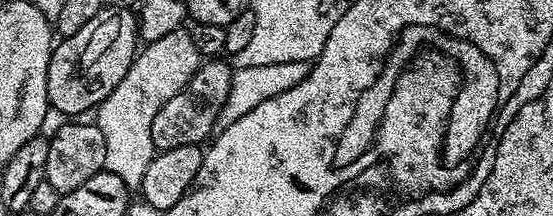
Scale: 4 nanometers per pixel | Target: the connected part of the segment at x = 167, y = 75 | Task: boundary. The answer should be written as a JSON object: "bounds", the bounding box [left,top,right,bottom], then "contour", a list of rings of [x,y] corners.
{"bounds":[97,28,201,188],"contour":[[[180,28],[156,42],[148,42],[136,53],[125,80],[113,88],[111,95],[97,107],[97,124],[105,136],[107,164],[105,169],[121,176],[129,188],[138,188],[157,153],[153,144],[153,119],[157,112],[193,80],[201,65],[199,46]]]}

